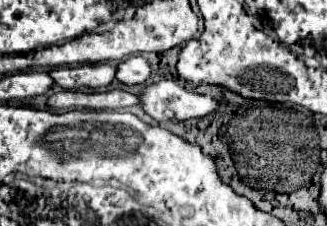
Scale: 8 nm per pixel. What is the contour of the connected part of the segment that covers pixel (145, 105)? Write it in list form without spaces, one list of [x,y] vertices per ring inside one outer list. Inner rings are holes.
[[[176,80],[154,82],[146,86],[138,98],[142,110],[158,122],[168,118],[202,118],[218,108],[218,102],[214,98],[190,92],[182,88]]]

